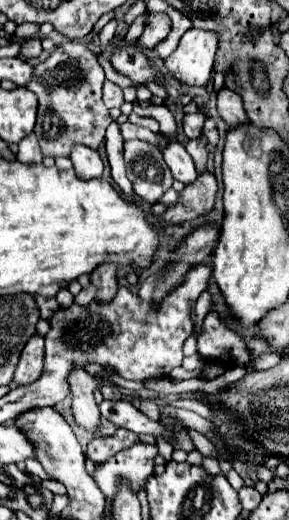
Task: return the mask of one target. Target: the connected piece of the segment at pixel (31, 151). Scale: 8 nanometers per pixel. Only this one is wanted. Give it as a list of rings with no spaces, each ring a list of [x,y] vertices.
[[[34,133],[26,135],[26,139],[20,141],[20,151],[18,151],[16,157],[22,163],[40,163],[42,161],[42,153],[40,153],[40,147],[36,143],[36,135]]]

